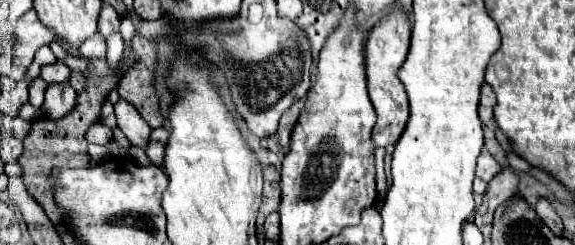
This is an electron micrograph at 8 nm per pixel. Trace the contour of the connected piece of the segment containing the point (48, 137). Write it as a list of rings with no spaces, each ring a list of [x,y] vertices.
[[[90,58],[92,68],[88,72],[84,72],[86,76],[86,90],[78,94],[78,106],[72,114],[64,116],[62,120],[50,120],[46,116],[42,116],[40,120],[36,120],[32,124],[32,130],[28,132],[28,136],[24,138],[24,154],[20,156],[20,166],[22,166],[22,180],[24,186],[28,188],[28,192],[32,194],[32,198],[46,210],[46,214],[50,218],[54,218],[52,222],[58,224],[60,220],[60,212],[56,208],[56,202],[52,192],[50,192],[50,180],[48,174],[52,168],[60,166],[60,168],[84,168],[84,166],[94,166],[94,162],[90,160],[88,152],[86,152],[86,142],[84,142],[84,134],[86,130],[98,122],[100,116],[100,106],[104,102],[104,98],[110,94],[110,90],[116,86],[118,82],[118,68],[112,72],[106,58]]]

